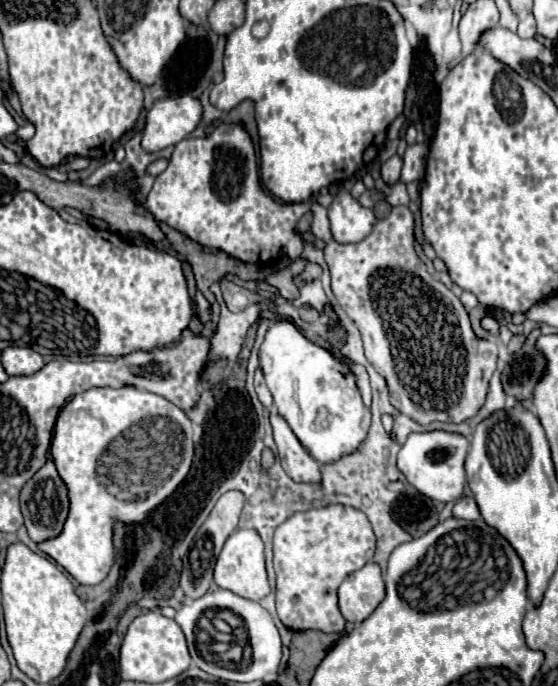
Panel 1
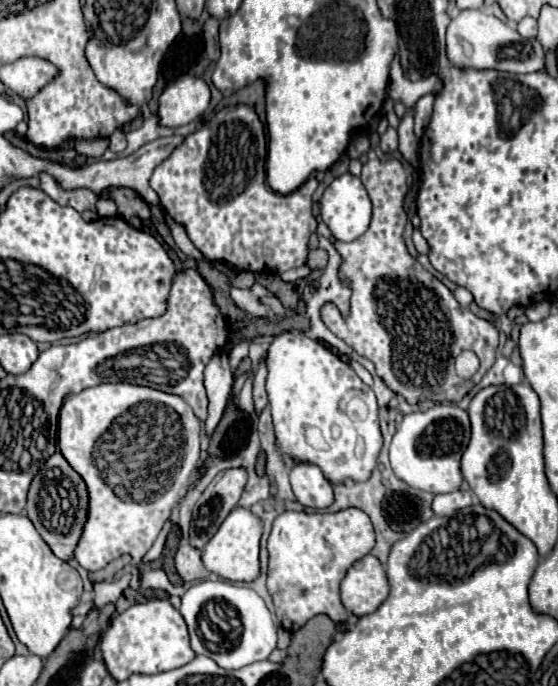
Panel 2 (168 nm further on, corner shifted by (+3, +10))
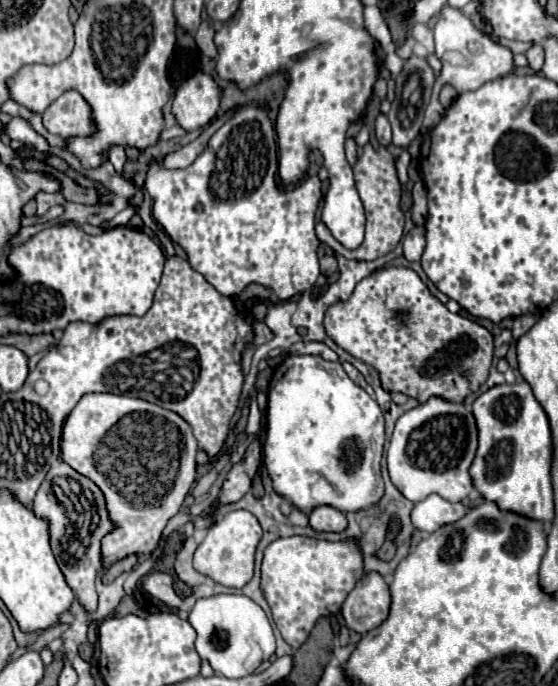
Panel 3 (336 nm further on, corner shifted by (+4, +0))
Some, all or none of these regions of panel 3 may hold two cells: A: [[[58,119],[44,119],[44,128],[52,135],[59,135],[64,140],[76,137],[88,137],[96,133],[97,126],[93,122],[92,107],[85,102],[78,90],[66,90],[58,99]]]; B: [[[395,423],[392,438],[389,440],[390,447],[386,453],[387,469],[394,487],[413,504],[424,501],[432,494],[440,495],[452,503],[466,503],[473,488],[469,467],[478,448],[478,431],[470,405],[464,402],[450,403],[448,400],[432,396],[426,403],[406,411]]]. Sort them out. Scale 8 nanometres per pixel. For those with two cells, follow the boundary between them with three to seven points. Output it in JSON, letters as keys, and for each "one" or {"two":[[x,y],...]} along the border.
{"A":"one","B":"one"}

